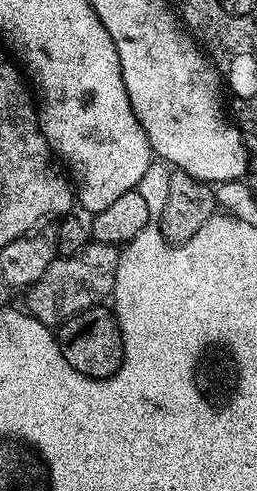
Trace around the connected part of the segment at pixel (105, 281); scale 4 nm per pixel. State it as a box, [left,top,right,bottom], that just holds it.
[26,241,121,327]

